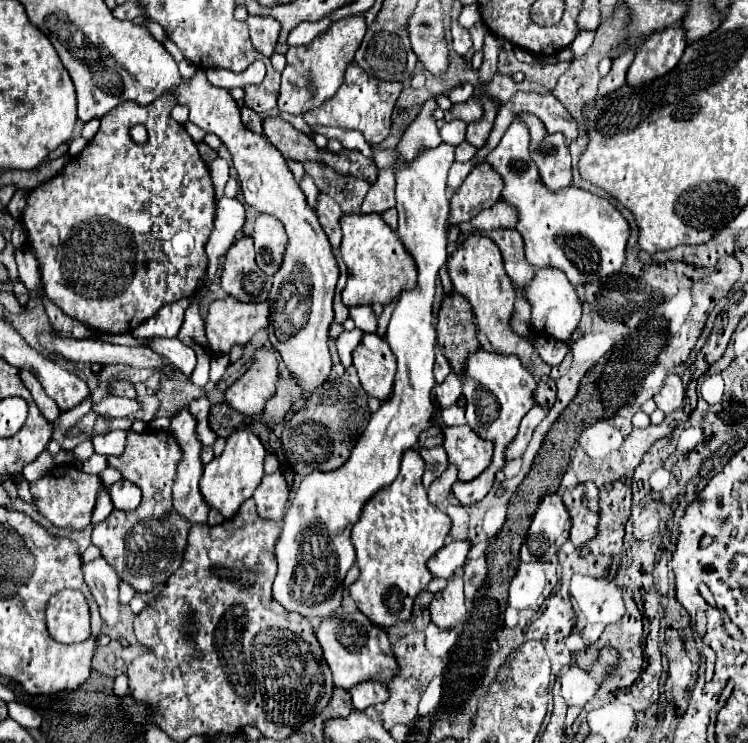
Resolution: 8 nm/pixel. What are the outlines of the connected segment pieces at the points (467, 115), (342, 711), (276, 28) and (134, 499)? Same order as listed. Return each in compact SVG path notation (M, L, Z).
M468 100L468 102L462 102L462 104L454 104L452 110L444 116L444 120L454 120L454 118L460 118L464 122L472 122L472 120L478 120L482 116L482 108L476 100Z
M334 688L334 694L332 694L332 700L330 700L330 706L334 708L334 712L336 712L340 718L346 718L346 716L352 712L350 694L346 694L346 690L338 690L338 688Z
M248 16L248 28L250 28L250 40L258 52L264 56L272 56L276 48L276 38L280 32L280 24L274 18L262 18L262 16Z
M120 480L116 482L112 488L110 488L110 494L112 494L112 504L114 504L114 510L124 510L124 512L132 512L134 508L138 508L140 504L140 488L136 484L130 484L126 480Z

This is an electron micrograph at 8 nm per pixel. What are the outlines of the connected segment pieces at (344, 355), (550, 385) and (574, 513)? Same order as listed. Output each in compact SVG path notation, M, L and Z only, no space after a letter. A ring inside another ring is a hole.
M354 328L352 332L342 332L338 338L336 338L336 350L338 350L338 354L340 354L340 360L342 360L342 364L348 368L348 366L352 366L352 352L354 352L354 348L356 348L356 344L362 340L362 336L364 336L364 332L362 330L358 330L358 328Z
M542 376L538 382L538 388L534 392L534 398L538 404L552 406L556 400L556 382L550 376Z
M594 482L578 484L572 492L564 494L564 504L568 508L572 530L570 530L570 542L580 548L588 540L592 540L598 532L598 520L600 520L600 498L598 488Z

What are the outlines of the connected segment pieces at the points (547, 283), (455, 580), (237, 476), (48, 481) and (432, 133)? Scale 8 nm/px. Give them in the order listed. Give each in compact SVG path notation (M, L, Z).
M540 268L534 274L534 280L524 288L524 298L532 306L532 326L540 328L540 332L560 340L570 342L574 330L578 330L582 318L582 304L576 296L574 286L568 282L566 274L556 268Z
M456 574L448 580L448 586L434 594L430 602L430 618L442 630L454 630L466 618L466 604L462 594L462 576Z
M248 424L234 428L234 432L226 438L224 452L204 466L204 474L200 478L200 492L208 502L208 506L216 508L224 518L232 518L238 512L240 504L248 500L256 490L256 486L260 484L264 476L262 472L264 456L266 456L266 450L260 438L250 430Z
M58 464L46 476L32 482L32 498L34 498L38 512L44 518L48 518L54 526L82 530L90 526L92 522L92 512L94 512L94 506L102 488L104 484L100 476L84 474L82 470L74 468L74 464Z
M436 98L426 100L422 104L420 114L406 128L402 140L398 142L398 152L402 154L402 160L412 160L420 148L436 148L442 142L438 134L438 124L434 120L436 108L438 108Z

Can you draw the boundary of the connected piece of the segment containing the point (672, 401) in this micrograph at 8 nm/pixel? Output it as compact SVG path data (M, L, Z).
M668 374L666 380L664 380L662 390L654 396L656 406L664 414L670 414L670 412L674 412L682 406L682 400L684 400L684 386L682 386L680 376L678 374Z

